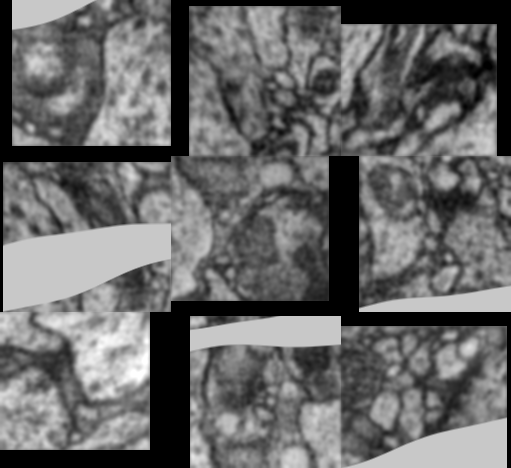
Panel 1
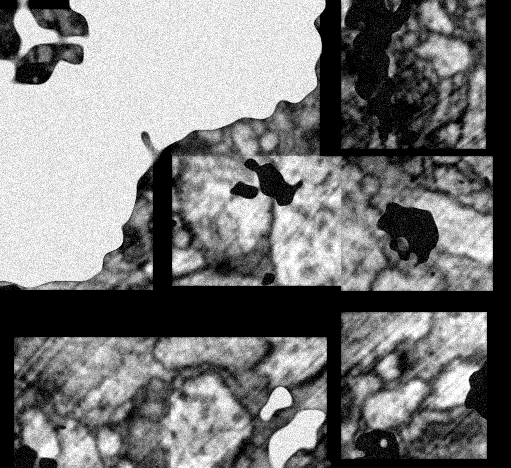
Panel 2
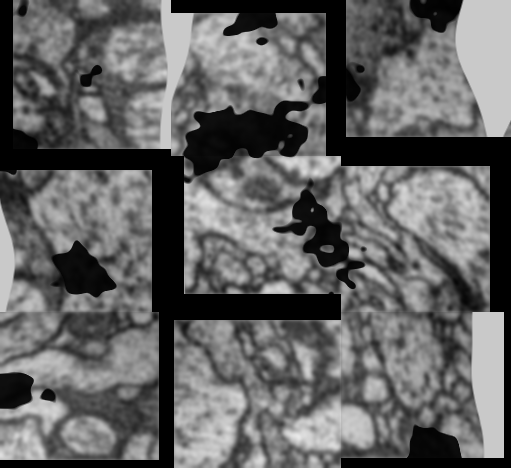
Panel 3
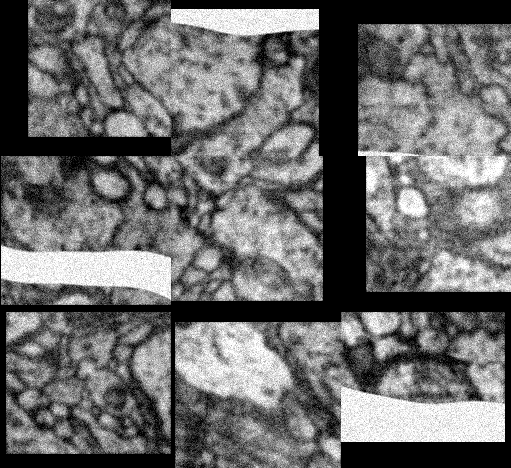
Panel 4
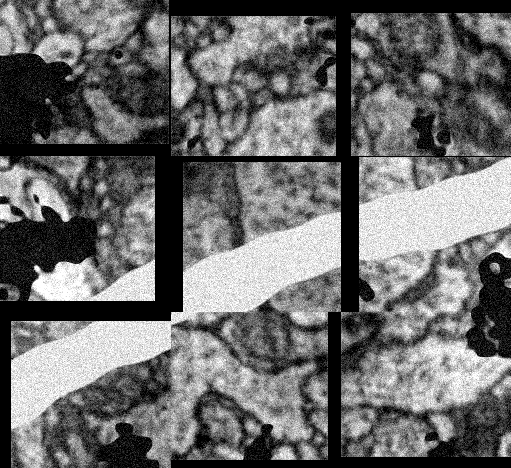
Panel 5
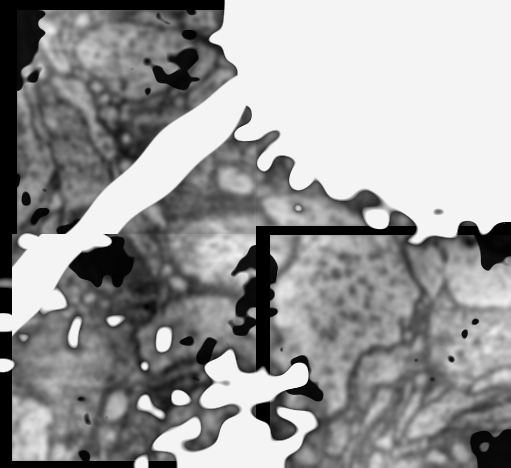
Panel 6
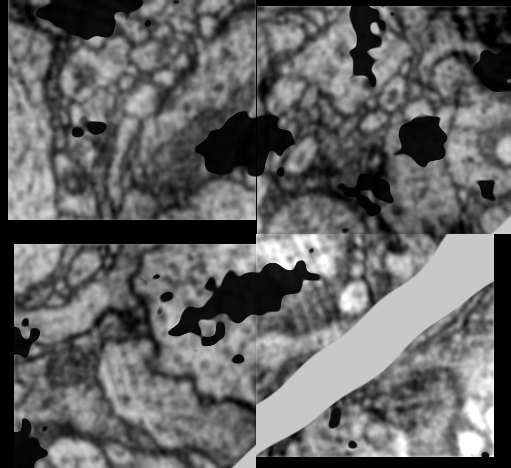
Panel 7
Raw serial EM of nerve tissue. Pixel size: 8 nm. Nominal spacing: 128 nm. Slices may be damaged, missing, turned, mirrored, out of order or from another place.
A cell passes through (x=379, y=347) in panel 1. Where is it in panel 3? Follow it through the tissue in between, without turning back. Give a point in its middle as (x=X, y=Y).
(x=461, y=392)

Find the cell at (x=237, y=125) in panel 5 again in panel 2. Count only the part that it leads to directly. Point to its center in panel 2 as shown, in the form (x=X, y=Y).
(x=248, y=143)

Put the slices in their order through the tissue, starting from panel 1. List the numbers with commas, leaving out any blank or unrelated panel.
1, 6, 2, 7, 4, 3, 5

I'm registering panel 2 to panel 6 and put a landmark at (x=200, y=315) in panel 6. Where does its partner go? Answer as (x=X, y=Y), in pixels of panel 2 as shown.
(x=205, y=275)

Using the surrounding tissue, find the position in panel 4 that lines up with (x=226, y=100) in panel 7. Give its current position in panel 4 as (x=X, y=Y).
(x=296, y=277)

